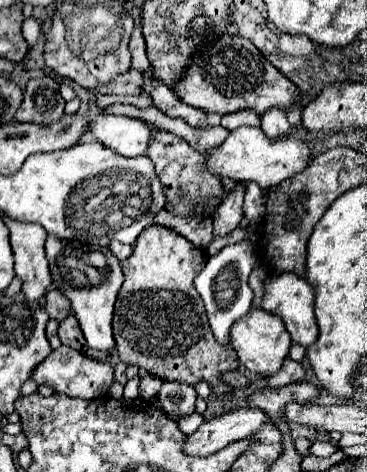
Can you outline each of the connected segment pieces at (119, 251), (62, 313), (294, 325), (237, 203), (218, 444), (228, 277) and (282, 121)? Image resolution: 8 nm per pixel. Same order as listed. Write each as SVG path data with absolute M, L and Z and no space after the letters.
M113 240L113 242L109 244L109 250L119 258L119 262L123 262L125 258L129 258L129 254L133 252L133 248L131 248L131 246L121 244L121 242L117 242L117 240Z
M49 290L45 294L45 298L47 298L45 310L47 310L49 318L63 320L63 318L67 318L71 314L71 304L69 304L69 300L65 300L65 296L59 290Z
M283 272L283 274L271 274L263 280L263 300L261 300L261 310L279 316L285 322L285 328L289 330L293 342L309 348L315 338L317 338L317 320L313 314L313 304L315 304L315 290L309 286L309 282L293 272Z
M237 182L233 190L229 190L227 198L221 202L217 212L213 212L213 232L217 236L227 236L233 232L241 220L243 220L243 194L245 194L247 182Z
M241 408L213 420L203 422L185 438L187 456L209 456L223 450L227 444L249 438L271 418L259 408Z
M251 242L229 244L221 252L211 256L207 260L205 268L193 280L193 286L195 286L195 290L199 292L199 296L201 296L201 300L205 304L213 334L223 344L229 344L229 330L231 330L233 322L239 320L241 316L245 316L249 312L249 308L251 308L253 290L247 286L247 276L253 270L255 264L257 264L255 244L251 244Z
M277 108L277 110L269 110L261 116L261 130L269 136L269 138L279 138L283 134L287 134L291 130L289 122L287 122L287 114L285 110Z

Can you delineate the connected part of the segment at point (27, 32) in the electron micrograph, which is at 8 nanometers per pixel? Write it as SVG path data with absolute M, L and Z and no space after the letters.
M31 16L31 18L25 18L23 20L23 38L27 40L27 44L33 48L37 44L41 36L41 28L39 28L39 22Z

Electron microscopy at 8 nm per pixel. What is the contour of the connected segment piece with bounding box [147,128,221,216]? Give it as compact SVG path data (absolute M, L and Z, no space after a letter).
M153 128L153 142L149 144L147 156L153 160L155 170L165 186L169 204L167 208L171 208L175 214L179 216L189 216L187 208L191 202L201 200L201 196L213 196L217 198L221 194L221 182L217 176L213 176L211 172L205 172L205 158L193 150L185 140L181 140L179 136L167 132L167 130L159 130Z

